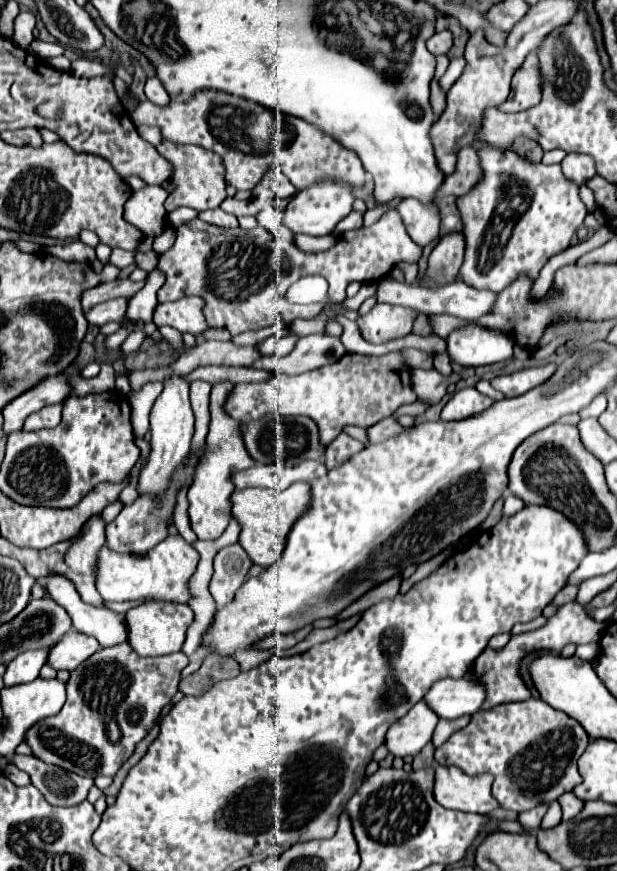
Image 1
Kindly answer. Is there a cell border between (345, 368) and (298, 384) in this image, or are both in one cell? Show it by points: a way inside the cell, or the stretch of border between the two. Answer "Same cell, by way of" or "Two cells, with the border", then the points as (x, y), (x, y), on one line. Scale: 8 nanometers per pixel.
Same cell, by way of (332, 371), (313, 381)

